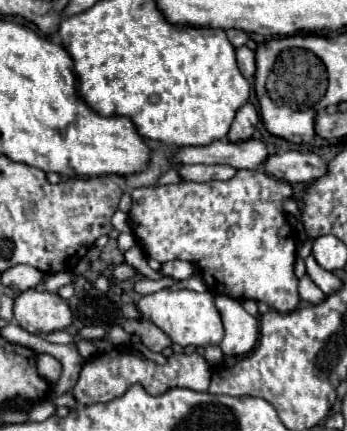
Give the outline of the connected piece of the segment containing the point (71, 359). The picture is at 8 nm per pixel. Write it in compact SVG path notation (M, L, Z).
M35 335L35 351L37 353L47 353L51 357L55 357L61 365L63 365L63 373L61 373L61 379L57 381L53 393L55 395L61 395L61 393L67 393L73 389L73 385L77 383L77 377L79 377L79 371L83 367L83 357L77 349L75 343L67 343L67 345L55 345L55 343L47 343L43 341L39 335Z

